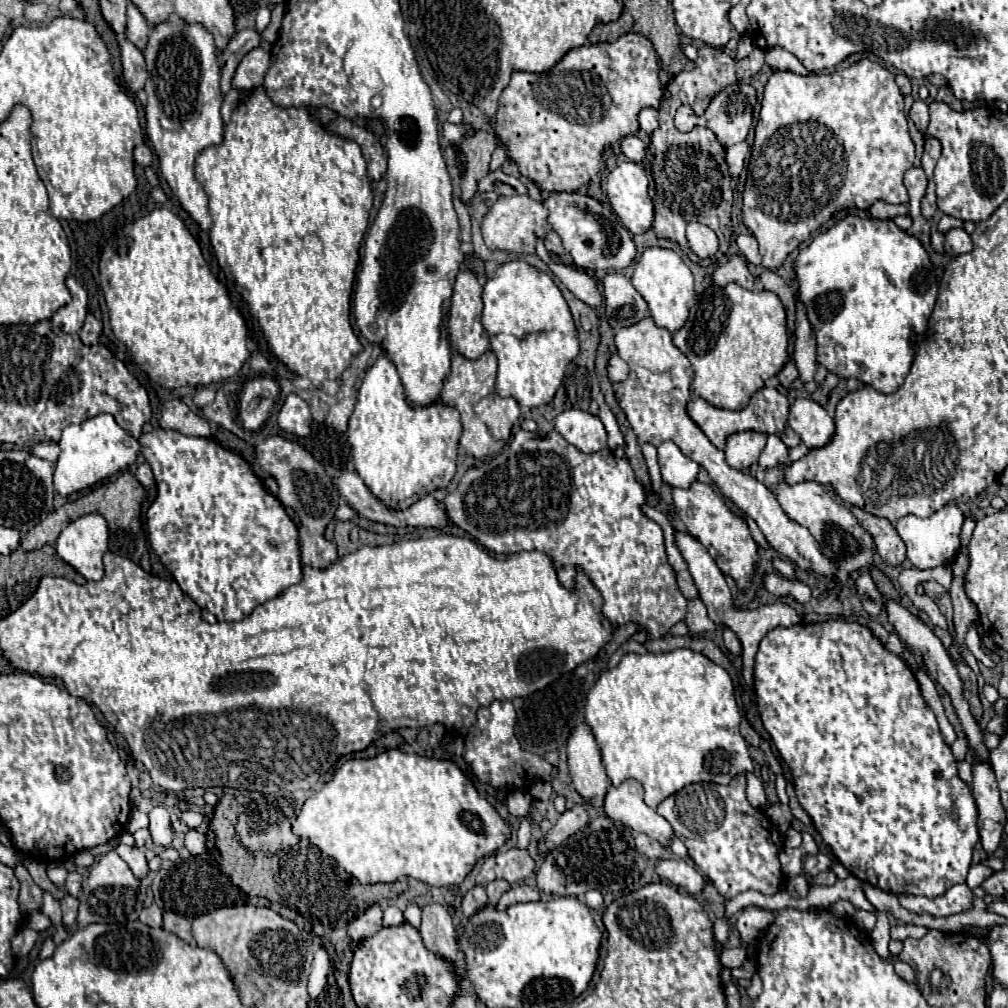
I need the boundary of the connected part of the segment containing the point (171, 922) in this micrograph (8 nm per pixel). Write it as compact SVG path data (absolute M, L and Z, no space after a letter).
M165 912L163 914L163 928L175 936L179 936L181 940L185 940L187 944L195 944L193 936L191 936L191 920L185 916L179 916L175 912Z

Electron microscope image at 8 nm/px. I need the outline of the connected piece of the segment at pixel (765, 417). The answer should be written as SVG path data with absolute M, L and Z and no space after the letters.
M763 388L759 390L747 408L743 410L721 410L721 408L715 408L711 404L707 404L703 398L693 398L687 406L689 410L689 416L691 420L705 432L705 436L719 448L719 450L725 450L725 440L727 436L735 434L735 432L745 432L745 430L755 430L755 432L767 433L779 432L779 438L787 444L787 446L797 446L801 440L799 436L789 428L787 424L787 414L789 414L789 400L785 394L781 394L777 388Z

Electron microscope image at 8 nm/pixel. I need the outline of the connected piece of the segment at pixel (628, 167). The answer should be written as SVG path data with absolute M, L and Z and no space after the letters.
M619 162L607 176L607 196L615 214L631 234L643 234L653 224L653 202L647 192L649 178L643 166Z

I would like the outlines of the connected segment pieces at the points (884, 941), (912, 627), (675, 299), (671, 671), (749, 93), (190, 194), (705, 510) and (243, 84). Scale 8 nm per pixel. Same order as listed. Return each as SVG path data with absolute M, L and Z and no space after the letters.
M877 912L877 926L871 932L871 940L873 940L873 946L875 946L877 954L883 960L897 962L897 956L893 956L889 952L889 948L887 948L887 944L889 944L889 922L887 922L887 914L885 912Z
M887 600L885 602L885 612L887 612L887 616L889 616L889 622L893 624L893 628L895 628L895 632L899 634L899 638L917 654L921 654L923 656L923 662L925 662L925 666L927 666L927 672L929 672L929 676L935 680L935 682L939 682L943 688L945 688L945 692L947 694L951 694L951 700L953 700L953 706L955 706L955 710L957 710L957 716L959 716L959 720L961 720L961 724L963 724L963 730L965 730L965 734L967 734L967 742L969 742L969 748L975 752L975 760L987 760L987 756L989 756L989 750L985 748L985 744L983 744L983 734L981 734L981 728L979 728L979 724L975 722L975 718L973 718L973 714L969 712L969 704L965 702L965 698L963 698L963 680L959 678L959 674L957 674L957 666L953 664L953 660L949 658L949 654L947 654L947 650L945 650L945 646L941 644L941 640L933 634L933 630L929 628L929 626L925 626L917 616L913 616L907 608L903 608L901 604L897 604L897 602L891 602L891 600Z
M659 246L647 248L637 262L631 282L635 290L649 304L649 314L659 328L667 328L673 334L685 324L689 308L695 304L695 290L693 290L693 274L689 266L679 258L679 254Z
M689 648L665 654L625 654L619 666L599 676L585 702L585 724L597 740L611 784L621 786L625 780L635 778L645 788L649 808L657 808L667 796L687 784L729 784L733 776L753 772L753 760L745 738L739 734L739 722L741 714L729 674L707 656Z
M749 84L725 86L709 104L705 114L699 118L699 124L709 128L717 140L729 148L745 140L755 104L755 88Z
M171 16L165 24L153 28L143 54L151 74L145 82L145 92L149 96L145 106L145 132L159 156L161 176L167 180L181 208L203 232L209 232L211 216L207 196L195 178L195 158L201 150L223 142L225 126L219 112L223 104L219 90L221 70L215 56L213 36L201 28L201 24L185 24L179 16Z
M693 482L691 488L683 490L683 488L675 488L673 490L673 502L675 502L675 510L679 514L679 518L683 520L687 532L697 538L713 556L713 560L717 560L717 566L729 574L731 578L735 578L735 582L741 588L747 588L753 576L753 568L759 560L757 554L757 544L751 538L751 532L747 528L747 522L739 516L735 516L723 502L721 496L717 496L713 492L711 486L703 484L703 482Z
M261 46L251 50L235 70L233 88L237 88L237 90L255 90L255 88L259 88L263 84L265 74L267 74L269 58L271 58L271 54Z

